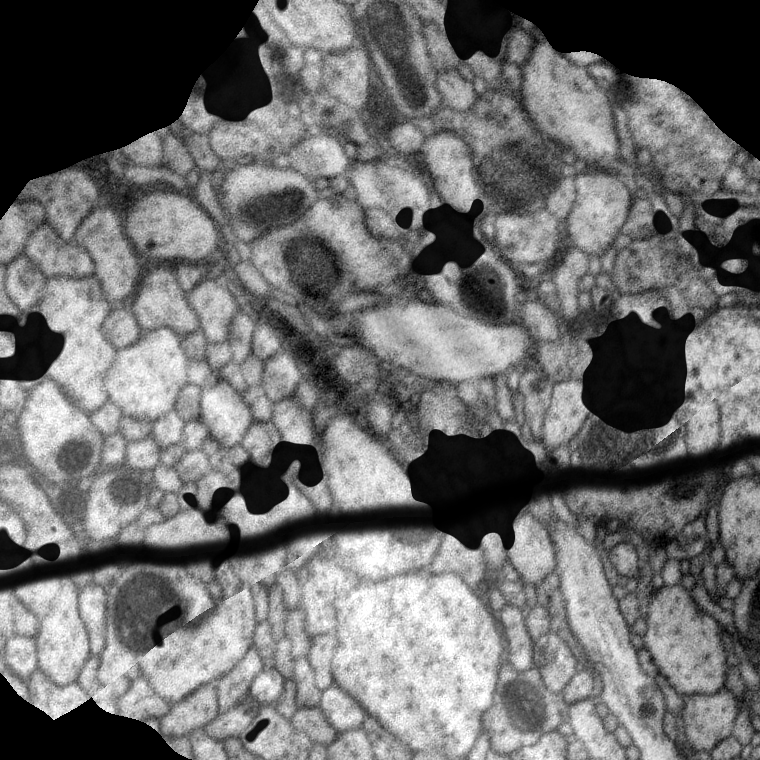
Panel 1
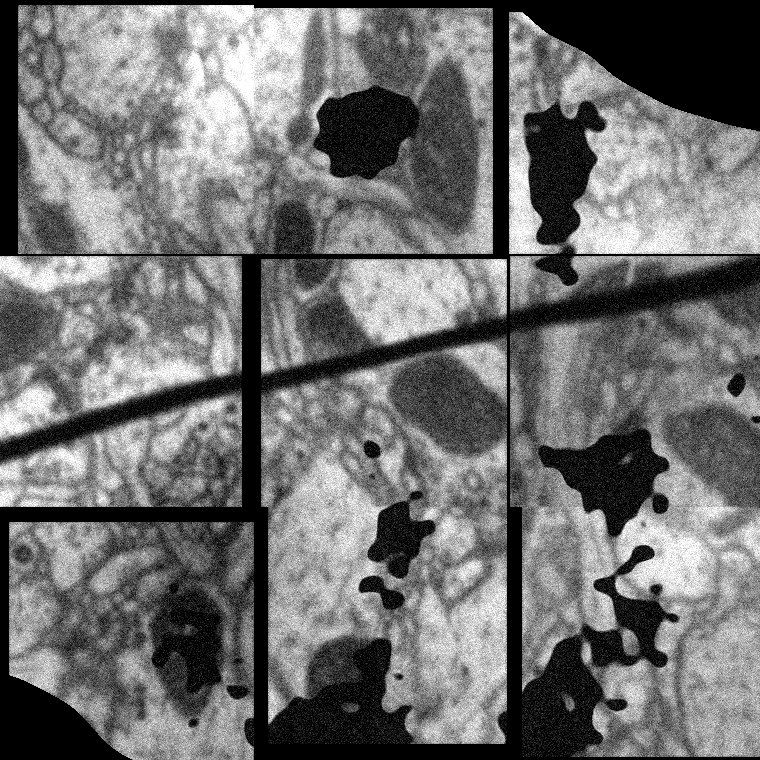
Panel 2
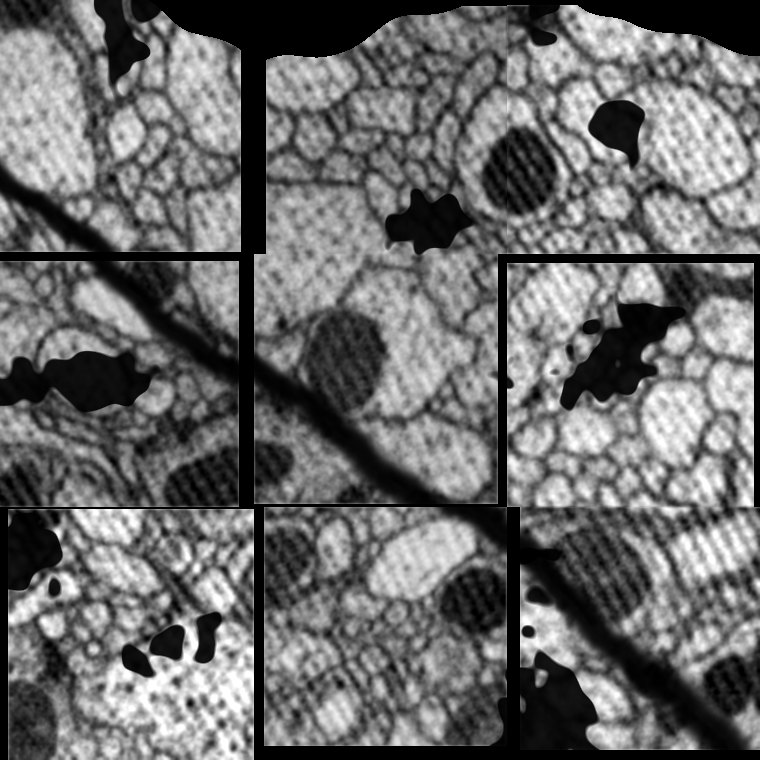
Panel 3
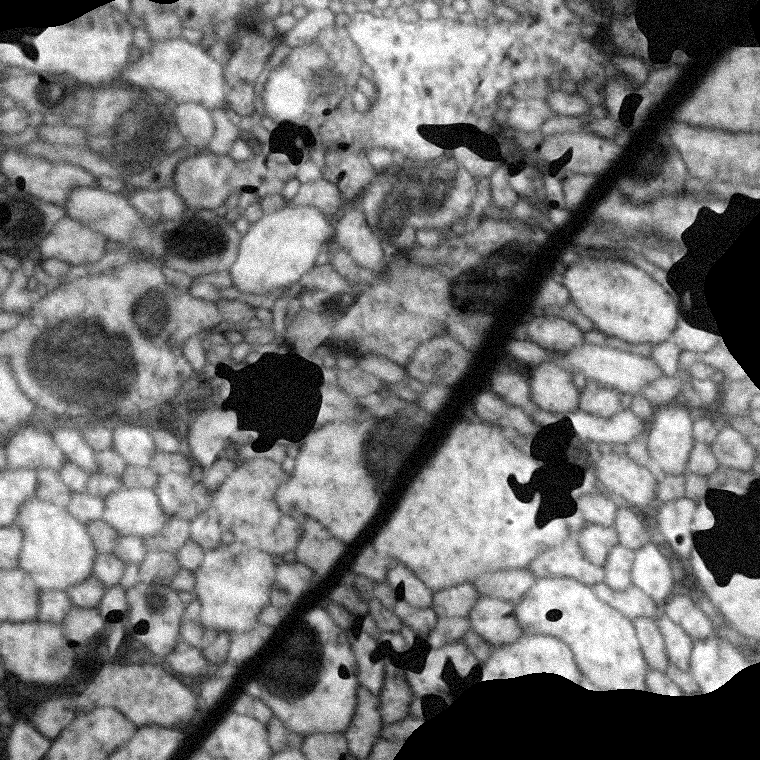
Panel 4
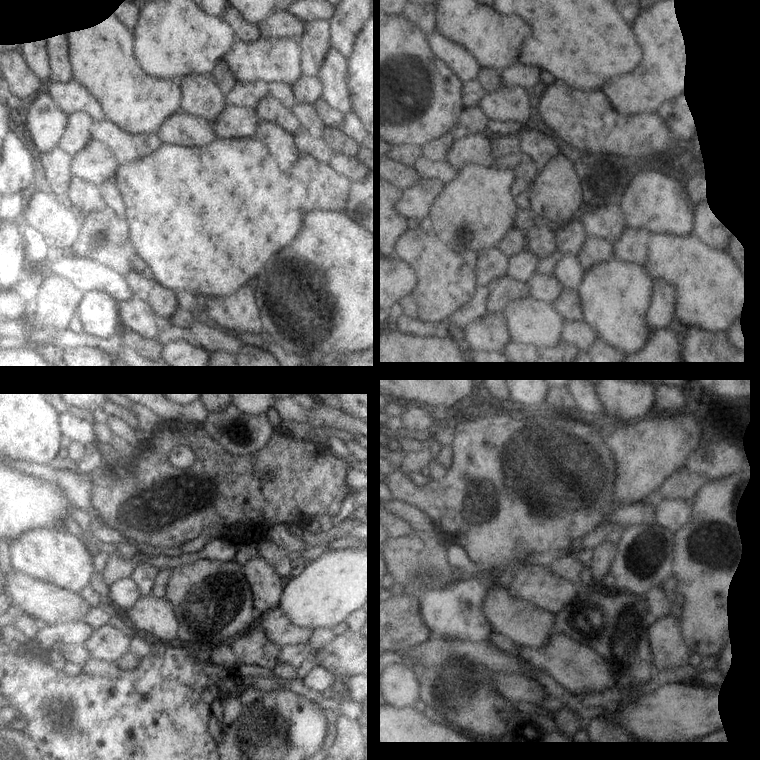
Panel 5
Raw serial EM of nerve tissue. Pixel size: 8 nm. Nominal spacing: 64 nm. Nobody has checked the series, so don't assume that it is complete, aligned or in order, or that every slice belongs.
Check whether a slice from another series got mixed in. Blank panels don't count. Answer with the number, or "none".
2

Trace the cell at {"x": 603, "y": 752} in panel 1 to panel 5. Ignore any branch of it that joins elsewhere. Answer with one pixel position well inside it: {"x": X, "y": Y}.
{"x": 88, "y": 275}

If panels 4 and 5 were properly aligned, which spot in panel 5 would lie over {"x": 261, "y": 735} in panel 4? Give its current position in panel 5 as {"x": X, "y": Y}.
{"x": 439, "y": 19}

